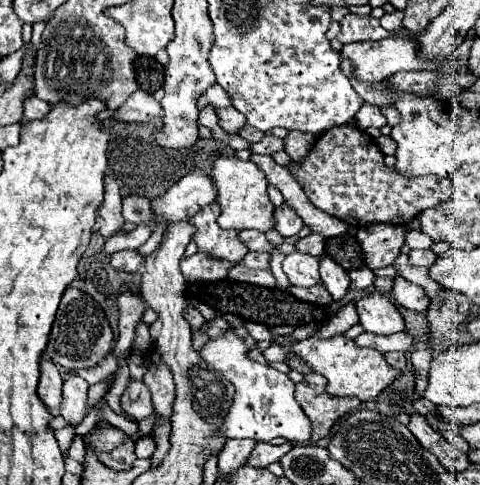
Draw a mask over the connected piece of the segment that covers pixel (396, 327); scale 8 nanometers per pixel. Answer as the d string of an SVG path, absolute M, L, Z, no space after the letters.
M371 292L367 298L357 300L359 322L365 332L377 336L391 336L397 332L405 332L405 320L399 314L397 306L391 304L381 292Z

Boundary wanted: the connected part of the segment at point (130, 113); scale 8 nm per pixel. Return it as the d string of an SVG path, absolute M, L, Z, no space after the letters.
M143 90L133 92L113 114L113 120L117 122L149 122L157 116L161 116L163 108L155 98Z

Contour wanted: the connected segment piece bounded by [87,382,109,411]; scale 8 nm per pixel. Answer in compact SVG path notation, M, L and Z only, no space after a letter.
M98 382L89 387L87 401L88 411L92 410L93 405L100 401L108 390L109 386L107 386L107 382Z

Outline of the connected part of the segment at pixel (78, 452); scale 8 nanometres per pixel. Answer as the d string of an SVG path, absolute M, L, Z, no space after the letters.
M73 436L73 444L71 444L71 448L69 448L69 452L67 452L67 456L71 456L71 458L75 458L75 460L79 460L79 462L83 462L85 460L85 442L83 442L83 438L81 436Z

